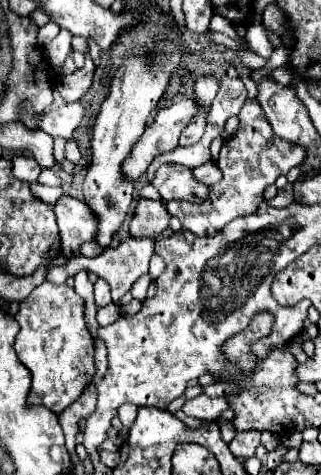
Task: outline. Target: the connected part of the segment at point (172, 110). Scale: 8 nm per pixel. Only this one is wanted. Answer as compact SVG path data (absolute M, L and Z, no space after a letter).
M181 99L181 101L175 101L163 109L159 109L157 117L153 119L151 125L147 125L145 133L141 135L141 139L137 141L137 145L133 145L129 157L125 157L125 165L121 165L121 173L127 181L137 181L145 171L147 167L153 163L155 157L163 155L163 153L171 153L177 149L177 141L179 141L179 135L181 131L185 129L185 125L189 123L189 119L197 113L197 105L195 101L191 99Z

